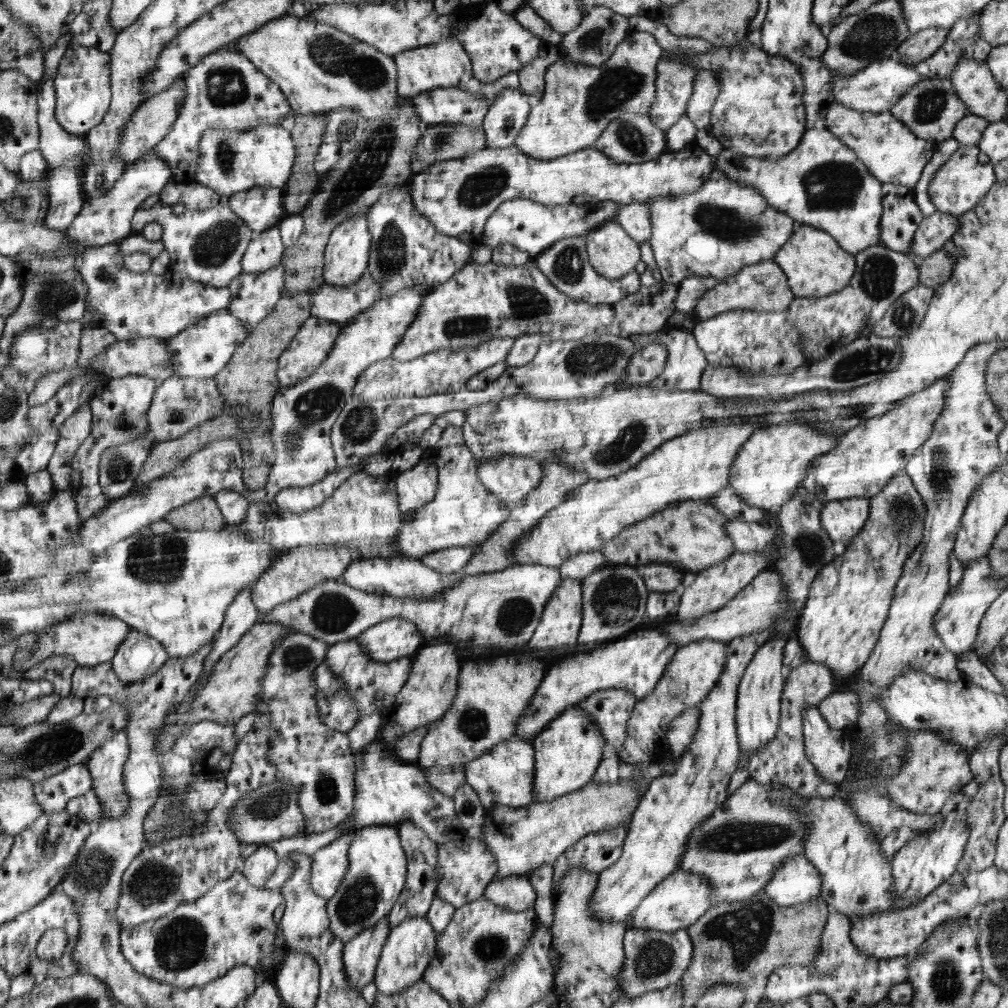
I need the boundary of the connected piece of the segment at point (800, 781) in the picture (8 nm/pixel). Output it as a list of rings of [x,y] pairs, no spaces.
[[[807,660],[787,673],[781,700],[781,715],[774,740],[763,746],[754,756],[750,756],[749,778],[760,785],[782,784],[788,786],[795,794],[806,797],[832,797],[837,792],[837,785],[830,784],[830,781],[820,776],[815,766],[807,759],[802,711],[810,705],[818,707],[819,702],[833,692],[833,672],[822,663]]]

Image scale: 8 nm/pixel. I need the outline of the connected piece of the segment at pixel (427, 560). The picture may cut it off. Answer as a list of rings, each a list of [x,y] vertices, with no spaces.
[[[449,547],[438,550],[419,558],[430,570],[436,570],[440,574],[456,574],[466,568],[466,564],[473,557],[470,547]]]

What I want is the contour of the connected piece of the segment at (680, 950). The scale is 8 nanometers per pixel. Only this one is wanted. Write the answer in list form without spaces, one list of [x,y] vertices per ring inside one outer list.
[[[630,927],[625,930],[624,951],[625,962],[621,970],[621,978],[624,980],[622,991],[626,993],[627,999],[632,999],[680,983],[691,961],[693,944],[687,929],[667,933]]]

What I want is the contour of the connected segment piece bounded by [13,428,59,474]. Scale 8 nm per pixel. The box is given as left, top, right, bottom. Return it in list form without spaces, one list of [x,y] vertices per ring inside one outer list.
[[[57,428],[44,431],[33,442],[26,444],[20,450],[20,454],[14,458],[13,466],[23,474],[46,469],[58,437],[59,430]]]

